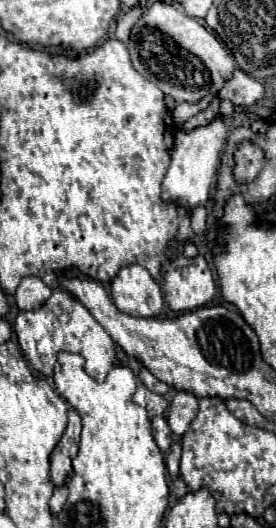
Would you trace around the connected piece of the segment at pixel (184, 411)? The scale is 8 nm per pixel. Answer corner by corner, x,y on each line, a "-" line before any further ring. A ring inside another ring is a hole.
177,392
175,398
171,400
171,406
169,406
167,416
165,416
171,432
177,436
183,436
189,430
189,424
195,418
197,410
199,410
199,402
193,394

